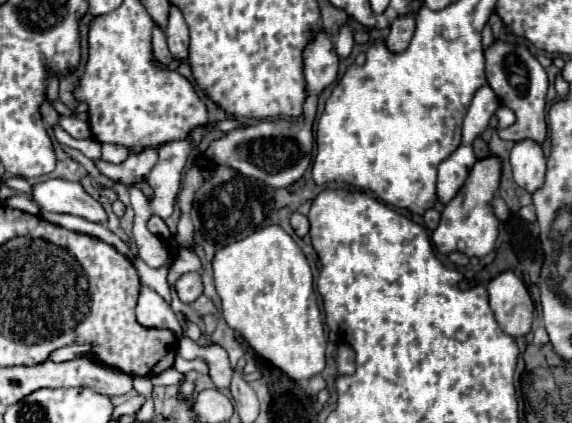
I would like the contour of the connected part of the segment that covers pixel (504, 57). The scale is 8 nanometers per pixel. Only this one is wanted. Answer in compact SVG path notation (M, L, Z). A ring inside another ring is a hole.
M495 41L485 53L485 71L487 81L501 99L501 103L515 111L517 121L509 129L499 131L501 139L535 139L535 143L543 145L547 139L547 121L545 121L545 95L547 95L547 73L541 63L529 53L527 47L511 45L503 41Z

